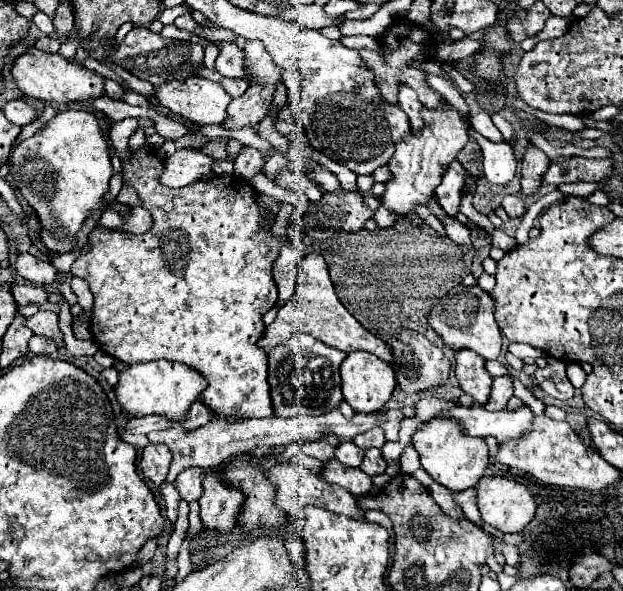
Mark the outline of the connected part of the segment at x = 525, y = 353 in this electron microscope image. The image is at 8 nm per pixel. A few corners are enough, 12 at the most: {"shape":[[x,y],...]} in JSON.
{"shape":[[511,343],[509,351],[523,359],[539,359],[545,357],[543,351],[525,345]]}

